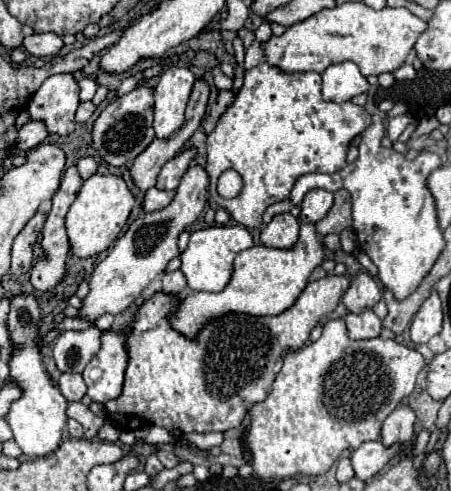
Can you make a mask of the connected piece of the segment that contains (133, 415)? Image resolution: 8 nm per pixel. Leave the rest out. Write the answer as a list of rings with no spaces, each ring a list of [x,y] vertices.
[[[326,275],[314,283],[308,283],[298,301],[284,313],[274,317],[252,317],[242,313],[228,313],[224,317],[208,323],[194,341],[186,339],[178,331],[174,331],[166,315],[174,309],[176,297],[166,293],[154,293],[144,305],[138,309],[132,329],[128,333],[128,369],[124,377],[124,389],[118,399],[108,401],[106,417],[120,427],[120,415],[126,417],[130,429],[138,429],[144,423],[160,425],[164,429],[176,429],[180,433],[208,433],[208,431],[228,431],[240,427],[250,407],[268,397],[276,375],[280,373],[284,355],[288,351],[298,351],[306,345],[310,331],[326,319],[336,305],[340,303],[344,291],[350,287],[352,277],[348,275]]]

